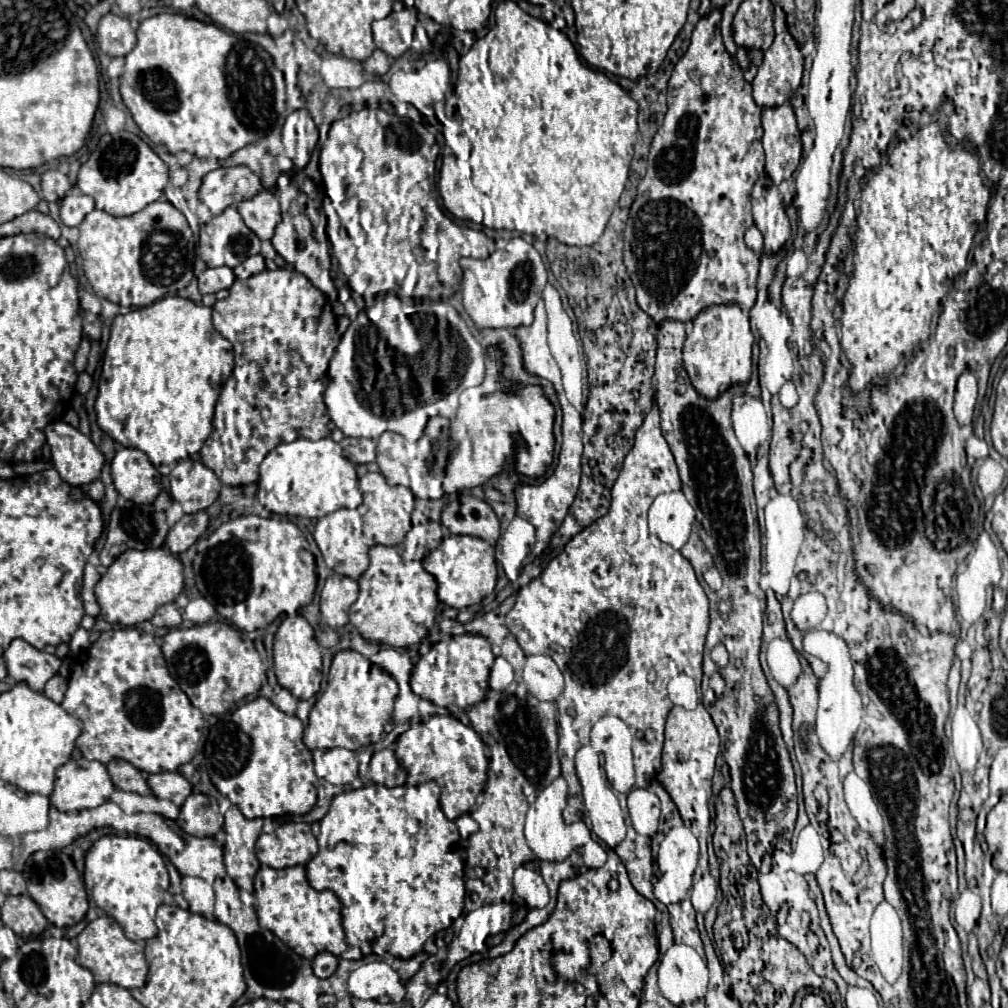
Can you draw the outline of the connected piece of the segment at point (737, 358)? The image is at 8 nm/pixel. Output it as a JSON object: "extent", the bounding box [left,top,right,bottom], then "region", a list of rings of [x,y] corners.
{"extent":[684,305,752,399],"region":[[[712,305],[704,309],[696,321],[692,321],[692,333],[686,337],[684,343],[684,369],[688,373],[688,379],[692,387],[706,399],[716,399],[724,391],[728,391],[732,385],[746,385],[752,375],[752,331],[748,315],[742,313],[738,305]]]}

